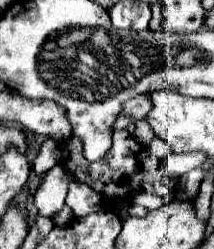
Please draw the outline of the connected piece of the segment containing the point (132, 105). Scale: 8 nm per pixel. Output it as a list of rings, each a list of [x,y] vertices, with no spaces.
[[[148,94],[130,98],[122,110],[122,114],[130,114],[136,120],[142,120],[146,116],[146,112],[150,112],[150,96]]]

